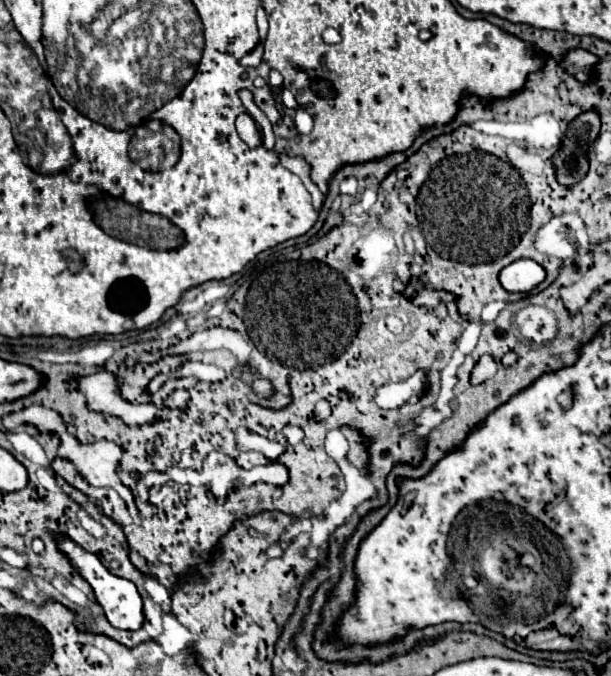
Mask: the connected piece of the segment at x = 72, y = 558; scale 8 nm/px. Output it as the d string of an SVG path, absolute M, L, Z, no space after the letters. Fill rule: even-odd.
M54 537L58 541L58 549L62 549L62 553L68 557L70 565L78 571L78 575L94 589L94 595L96 595L96 601L102 605L104 609L104 615L108 617L108 621L118 627L118 629L126 629L126 631L136 631L142 627L144 623L144 615L142 615L142 597L136 589L136 585L128 579L120 579L116 575L112 575L104 565L102 561L94 555L94 553L88 553L84 549L78 549L78 545L74 545L74 541L70 541L70 537Z

